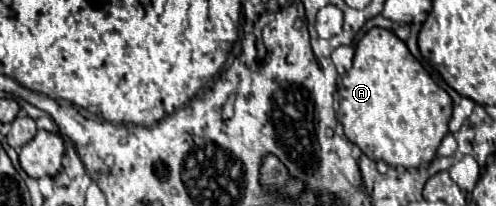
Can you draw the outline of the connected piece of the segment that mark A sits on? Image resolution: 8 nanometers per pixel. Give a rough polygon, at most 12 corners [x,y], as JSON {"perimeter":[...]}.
{"perimeter":[[373,27],[341,75],[337,119],[373,161],[419,167],[449,93]]}

